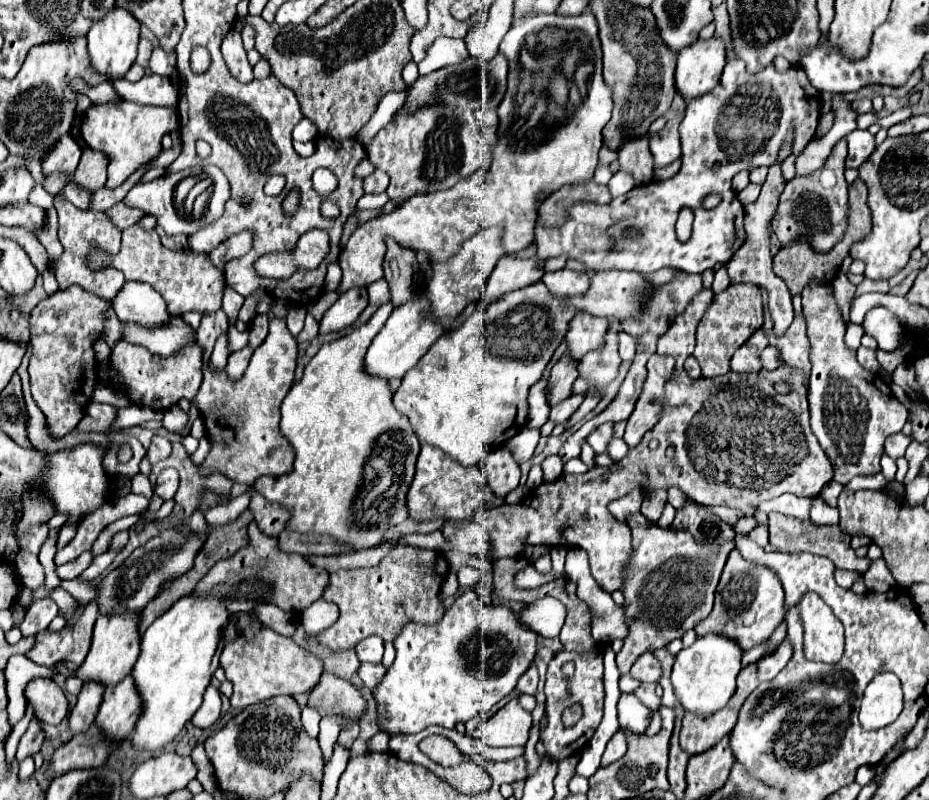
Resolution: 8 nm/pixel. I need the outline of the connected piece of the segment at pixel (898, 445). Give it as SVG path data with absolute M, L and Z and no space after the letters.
M898 432L898 434L894 434L892 438L888 438L886 440L886 444L884 444L884 450L886 450L886 454L890 456L890 458L902 458L904 456L904 452L906 452L906 448L908 448L908 444L912 442L912 438L910 436L906 436L906 434L902 434L902 432Z

